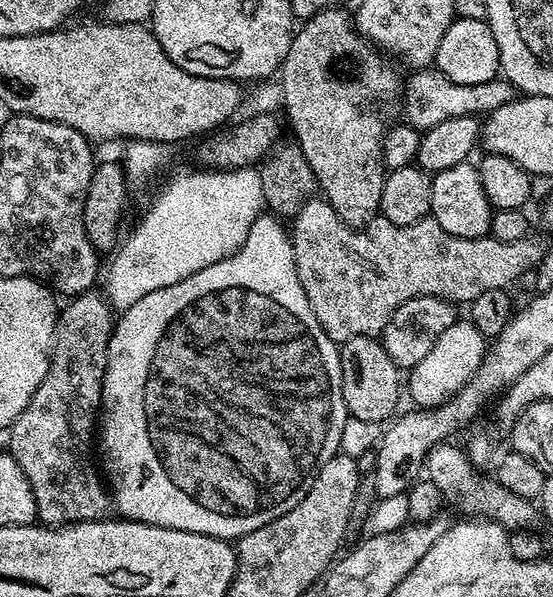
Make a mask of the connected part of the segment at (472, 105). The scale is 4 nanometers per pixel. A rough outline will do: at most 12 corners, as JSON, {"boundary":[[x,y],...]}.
{"boundary":[[415,70],[402,119],[426,130],[516,99],[505,78],[465,86]]}

